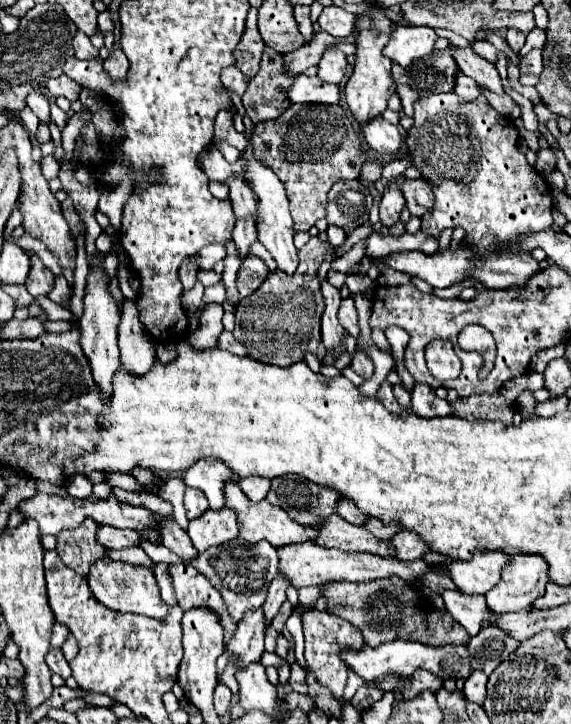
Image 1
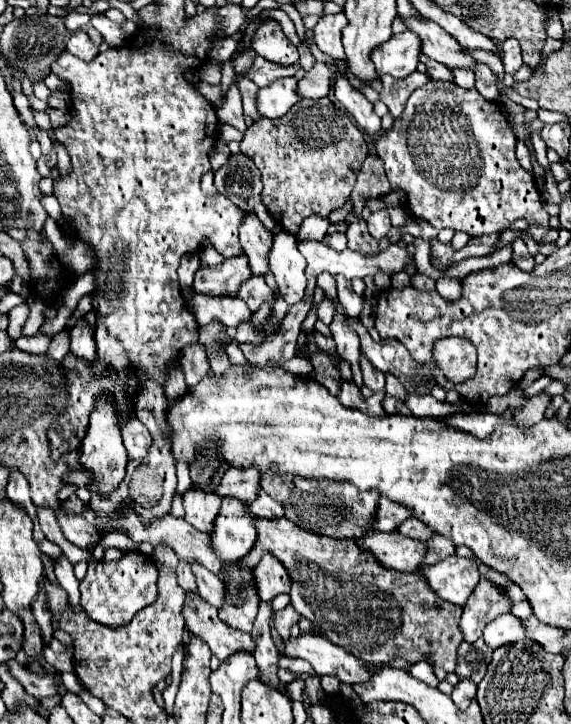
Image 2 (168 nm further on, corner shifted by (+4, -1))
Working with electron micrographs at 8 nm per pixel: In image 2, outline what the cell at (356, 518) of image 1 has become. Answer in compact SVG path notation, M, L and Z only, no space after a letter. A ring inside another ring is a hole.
M381 497L381 499L379 499L379 505L377 505L377 509L375 509L375 517L373 517L373 521L369 523L369 527L371 527L373 531L395 531L397 525L399 525L401 521L405 521L407 517L411 517L409 509L405 509L405 507L399 505L399 503L389 501L387 497Z

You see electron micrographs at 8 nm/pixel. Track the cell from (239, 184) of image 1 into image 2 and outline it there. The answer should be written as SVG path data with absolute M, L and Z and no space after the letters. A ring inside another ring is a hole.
M249 211L241 225L239 225L239 239L241 239L241 247L249 257L249 265L253 275L265 275L269 271L269 263L267 263L267 249L271 249L271 231L267 231L263 227L263 223L259 221L259 217Z

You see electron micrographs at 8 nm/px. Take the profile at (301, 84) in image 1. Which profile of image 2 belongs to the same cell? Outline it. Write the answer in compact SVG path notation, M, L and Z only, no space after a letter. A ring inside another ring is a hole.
M285 77L285 79L271 83L269 87L259 89L257 109L261 117L277 119L277 117L283 117L299 99L301 95L297 93L297 79Z

